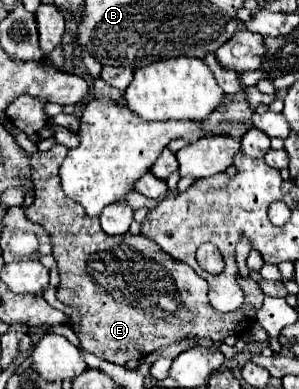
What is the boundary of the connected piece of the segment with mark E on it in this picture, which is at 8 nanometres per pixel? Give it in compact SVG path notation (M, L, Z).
M52 146L46 152L32 154L32 176L36 178L36 200L32 206L26 208L26 216L32 222L38 222L44 226L52 236L52 256L58 262L60 272L60 284L56 288L56 298L68 306L78 308L80 312L80 330L78 338L84 350L92 352L94 356L114 362L114 364L126 364L128 360L140 360L148 352L160 348L178 344L188 338L212 338L214 342L222 342L228 336L240 336L248 328L248 308L252 306L252 320L262 306L264 294L260 286L250 280L238 275L238 283L242 286L246 298L244 304L236 312L221 313L212 310L208 304L208 290L204 278L200 278L190 266L184 266L180 262L174 262L164 254L154 242L148 242L144 236L132 236L130 232L114 238L104 234L100 228L98 218L86 218L86 212L80 204L70 200L60 186L58 168L62 160L66 158L68 148L66 146Z

